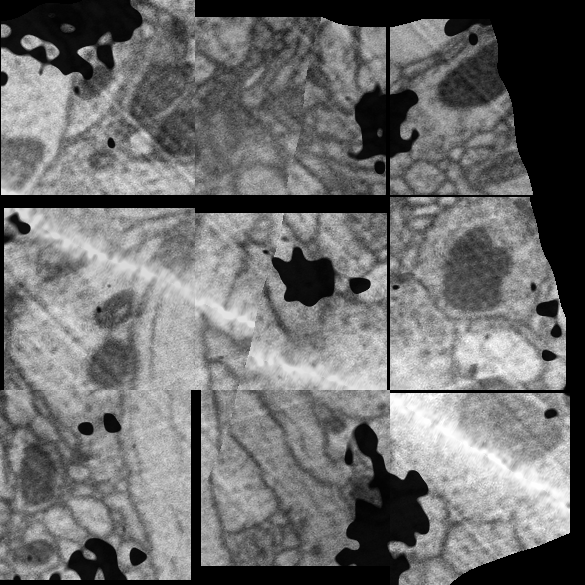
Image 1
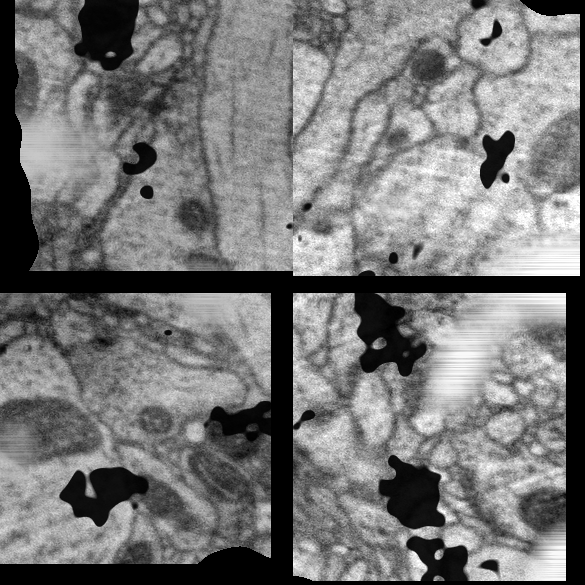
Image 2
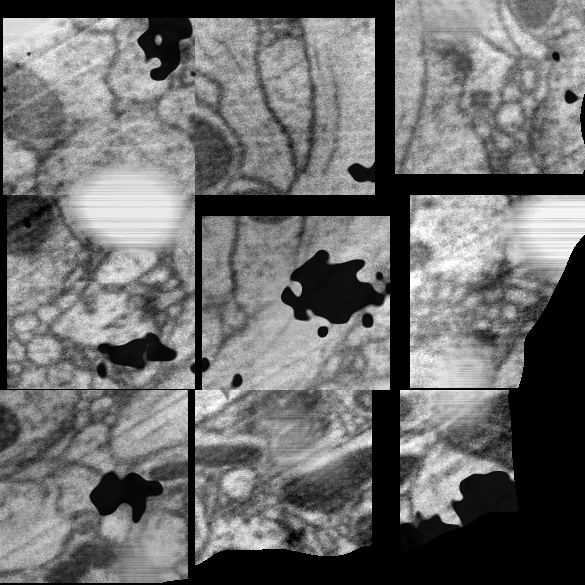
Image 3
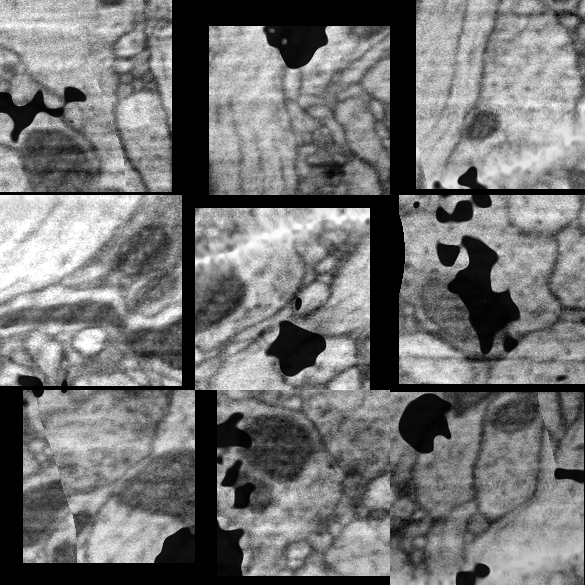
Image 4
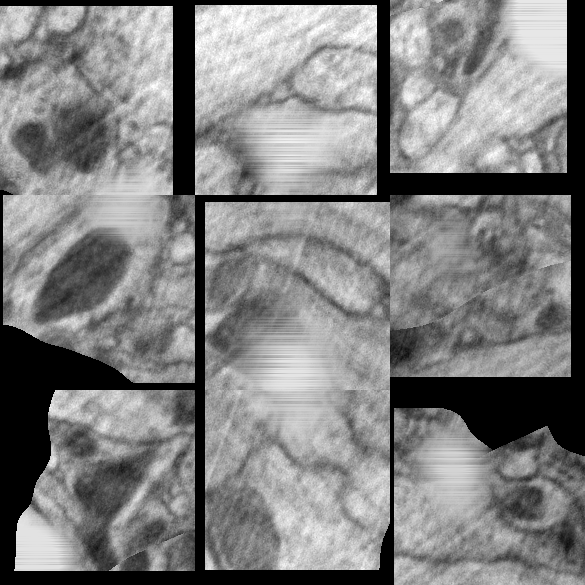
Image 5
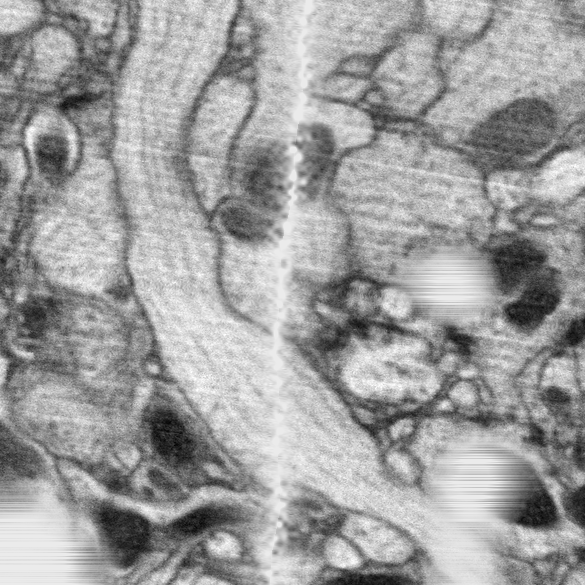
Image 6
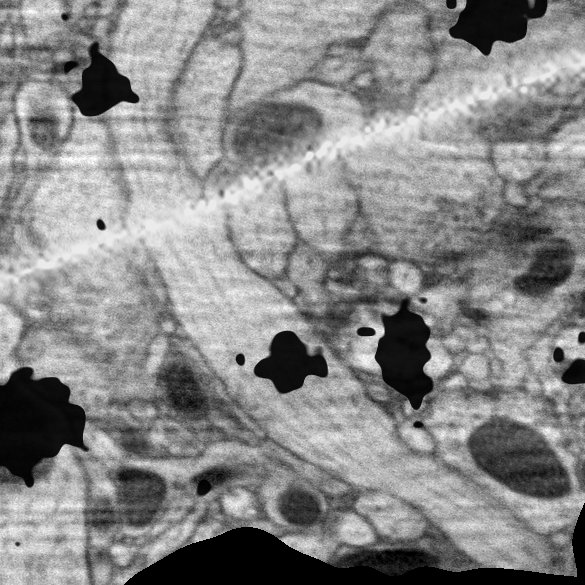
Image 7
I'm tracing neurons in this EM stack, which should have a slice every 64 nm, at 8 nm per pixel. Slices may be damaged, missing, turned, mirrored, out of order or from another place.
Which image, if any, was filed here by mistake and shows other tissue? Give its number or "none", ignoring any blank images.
none

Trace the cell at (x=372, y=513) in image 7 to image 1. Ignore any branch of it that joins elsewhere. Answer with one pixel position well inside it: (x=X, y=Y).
(x=380, y=72)

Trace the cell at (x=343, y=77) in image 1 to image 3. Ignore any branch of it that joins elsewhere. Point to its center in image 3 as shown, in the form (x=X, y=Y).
(x=89, y=446)

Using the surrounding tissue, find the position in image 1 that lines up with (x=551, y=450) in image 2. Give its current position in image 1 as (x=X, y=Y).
(x=469, y=151)

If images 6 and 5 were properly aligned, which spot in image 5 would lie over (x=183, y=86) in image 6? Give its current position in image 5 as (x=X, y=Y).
(x=374, y=243)

